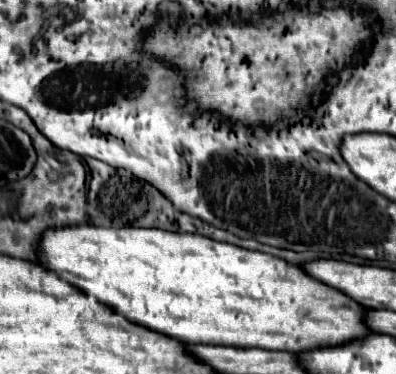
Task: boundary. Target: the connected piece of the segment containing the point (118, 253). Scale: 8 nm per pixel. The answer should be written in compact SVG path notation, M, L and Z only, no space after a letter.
M77 224L77 226L69 226L69 228L49 228L41 234L41 240L35 248L37 252L37 264L47 270L57 274L63 282L73 284L77 290L81 290L83 294L95 298L97 302L109 306L113 312L125 316L129 322L145 326L149 330L161 332L165 336L177 338L185 344L233 344L237 348L265 348L265 350L287 350L287 352L297 352L297 348L311 348L313 344L341 344L341 340L349 340L349 336L365 336L369 334L367 328L361 328L361 320L357 320L357 316L361 316L361 312L365 312L365 308L361 308L359 304L353 304L353 300L341 296L341 292L333 292L333 288L321 288L321 284L317 284L317 280L309 280L309 276L301 276L301 272L297 272L297 268L293 268L293 264L287 264L281 258L263 254L263 252L253 252L253 250L245 250L233 244L225 244L225 242L215 242L211 238L205 238L201 234L179 234L179 232L167 232L167 230L159 230L159 228L133 228L133 226L123 226L123 228L101 228L101 226L91 226L91 224Z

